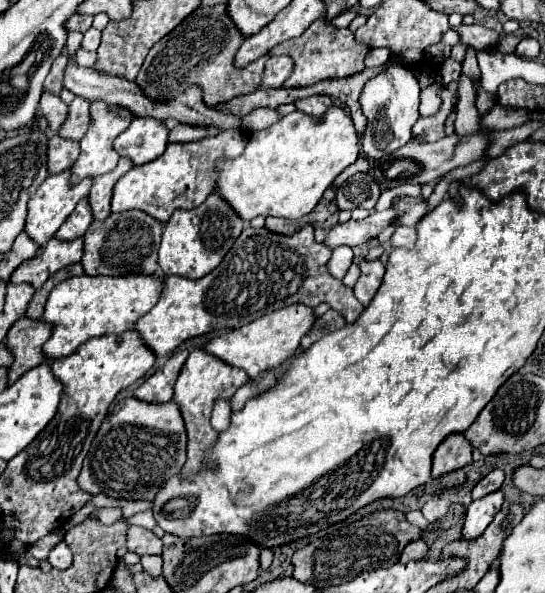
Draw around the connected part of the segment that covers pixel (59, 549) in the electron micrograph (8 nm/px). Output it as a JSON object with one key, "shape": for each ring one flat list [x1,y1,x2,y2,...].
{"shape":[[60,541,60,543,56,543,56,545,52,547,52,551,50,551,50,555,48,555,48,561,50,561,52,567,58,567,58,569,66,569,66,567,70,565,70,561,72,561,72,551,70,551,70,547,66,545,66,541]]}

